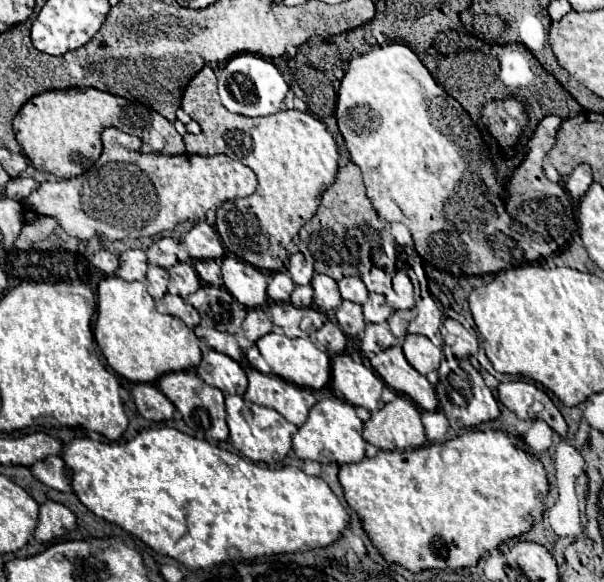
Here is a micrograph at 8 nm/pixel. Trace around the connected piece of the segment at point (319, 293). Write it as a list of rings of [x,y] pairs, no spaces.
[[[316,273],[312,279],[314,287],[314,307],[322,311],[332,311],[342,303],[342,297],[338,293],[338,285],[332,277]]]

